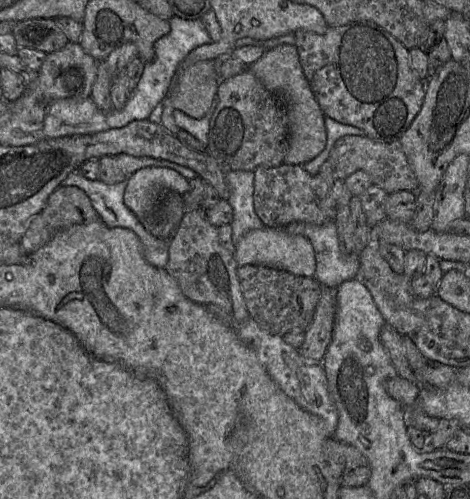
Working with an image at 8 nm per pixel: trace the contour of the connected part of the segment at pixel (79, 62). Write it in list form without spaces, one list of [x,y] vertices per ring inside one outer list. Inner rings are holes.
[[[69,42],[62,49],[47,54],[38,71],[37,79],[26,86],[21,97],[35,98],[40,103],[49,103],[62,98],[88,98],[97,76],[97,63],[98,61],[87,54],[79,43]]]

